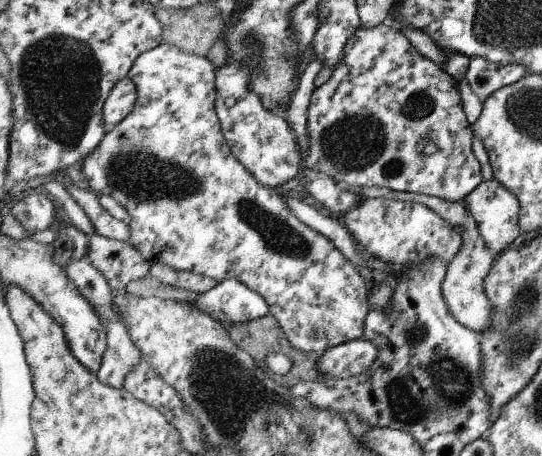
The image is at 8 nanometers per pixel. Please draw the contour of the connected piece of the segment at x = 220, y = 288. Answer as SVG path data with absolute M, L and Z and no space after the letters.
M236 278L222 280L213 290L199 294L193 304L217 318L219 324L227 320L243 324L270 313L263 295Z

